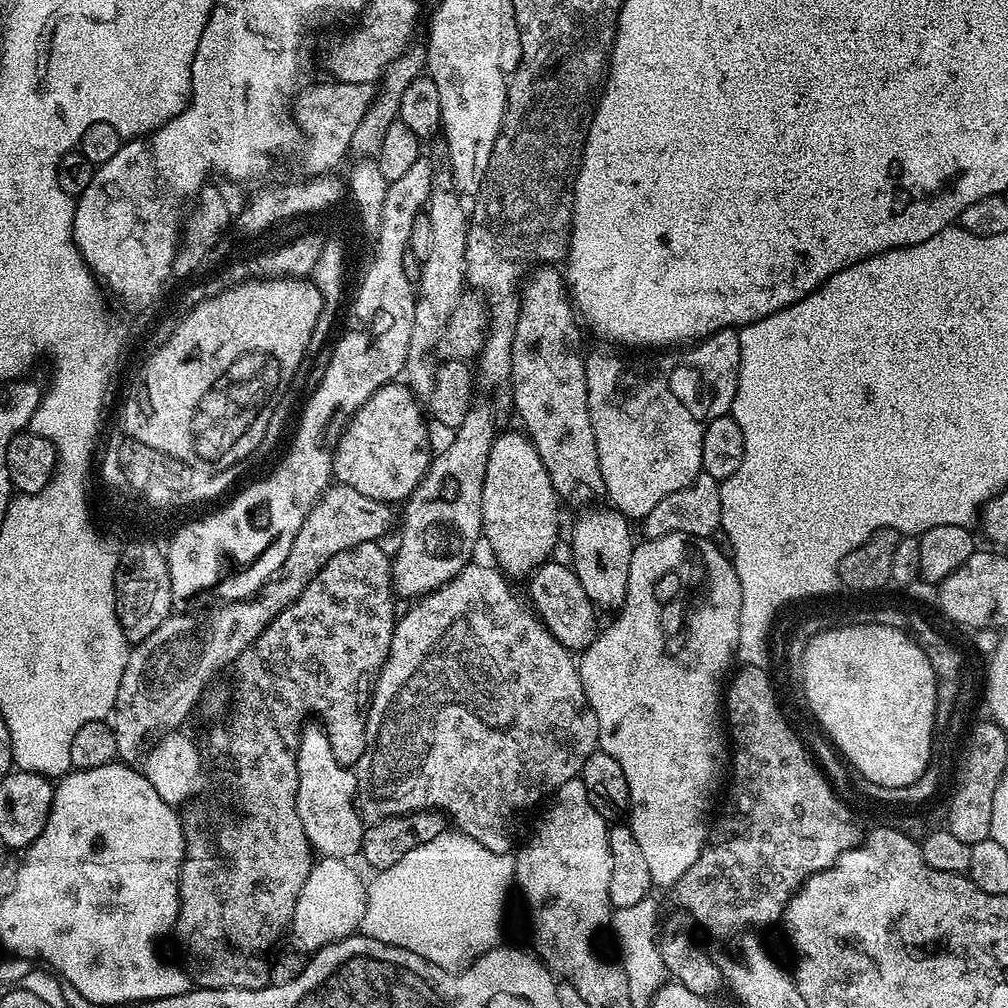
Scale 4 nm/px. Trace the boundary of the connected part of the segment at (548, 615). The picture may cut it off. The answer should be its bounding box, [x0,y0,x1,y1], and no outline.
[527,562,598,654]

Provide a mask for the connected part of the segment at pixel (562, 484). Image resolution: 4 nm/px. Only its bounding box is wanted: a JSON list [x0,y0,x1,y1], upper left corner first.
[510,266,604,506]

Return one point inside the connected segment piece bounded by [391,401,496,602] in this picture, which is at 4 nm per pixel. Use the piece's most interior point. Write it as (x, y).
(442, 517)

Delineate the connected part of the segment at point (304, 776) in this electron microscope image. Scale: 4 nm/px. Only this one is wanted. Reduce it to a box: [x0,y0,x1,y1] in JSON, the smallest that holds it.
[296,727,365,860]

